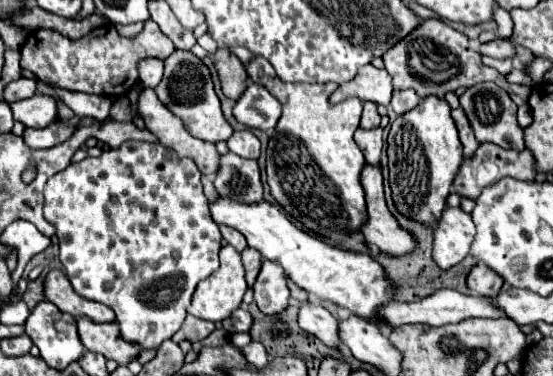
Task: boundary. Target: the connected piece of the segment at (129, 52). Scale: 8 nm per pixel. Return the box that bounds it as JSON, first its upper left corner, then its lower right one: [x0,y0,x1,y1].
[20,22,174,96]

